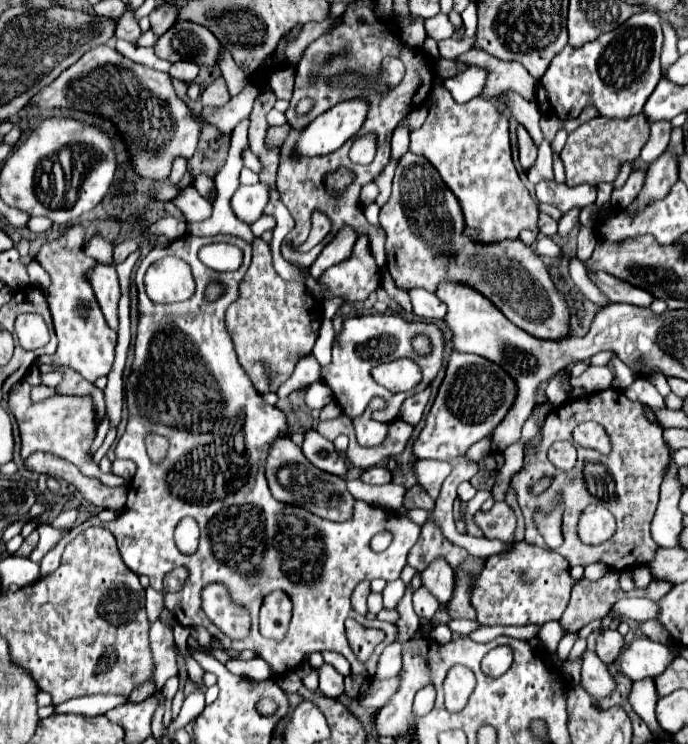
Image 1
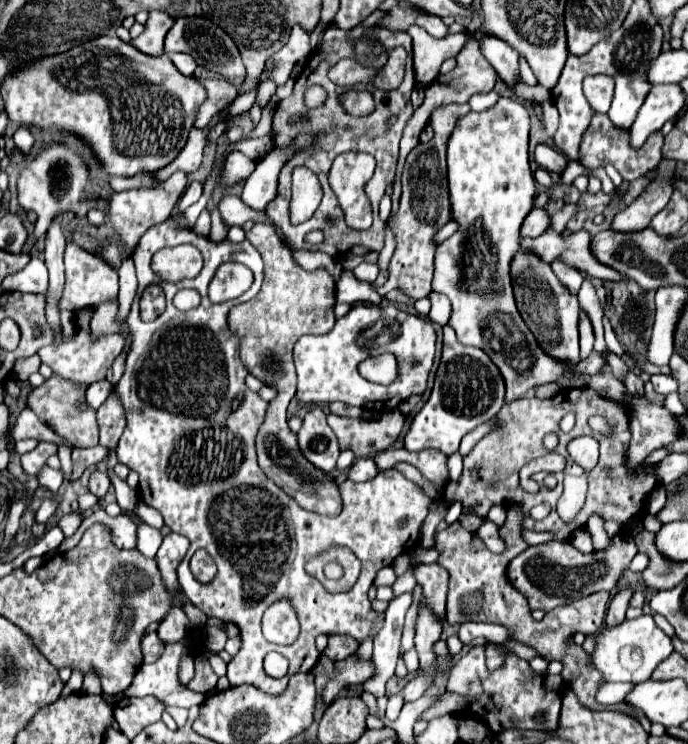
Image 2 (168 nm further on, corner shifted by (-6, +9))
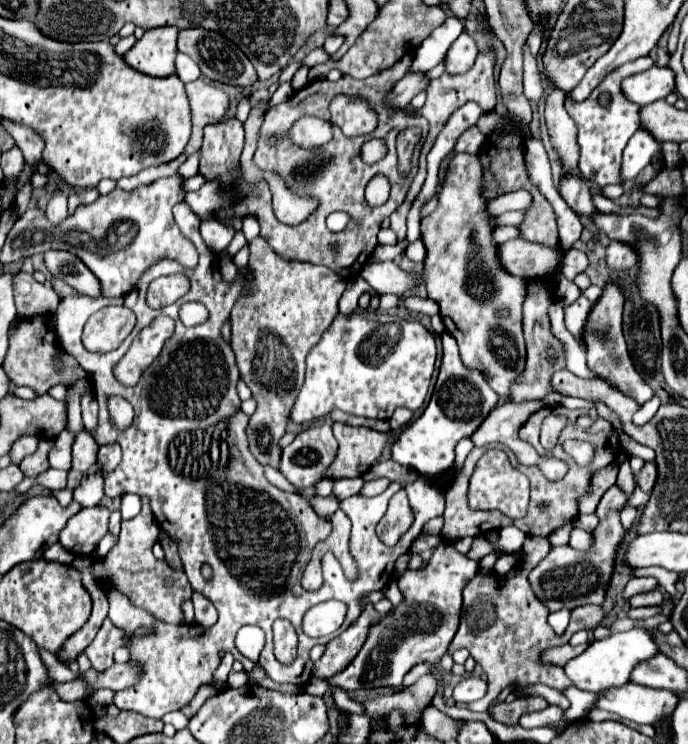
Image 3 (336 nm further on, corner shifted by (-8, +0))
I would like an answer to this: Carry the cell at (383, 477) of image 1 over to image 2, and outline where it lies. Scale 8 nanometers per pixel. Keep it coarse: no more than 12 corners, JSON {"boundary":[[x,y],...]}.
{"boundary":[[371,458],[353,462],[347,478],[353,482],[367,482],[377,474]]}

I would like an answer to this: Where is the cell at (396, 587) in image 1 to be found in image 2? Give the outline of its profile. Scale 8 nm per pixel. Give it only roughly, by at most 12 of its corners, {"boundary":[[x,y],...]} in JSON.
{"boundary":[[411,594],[391,600],[373,640],[377,674],[363,684],[375,698],[401,656],[403,620]]}

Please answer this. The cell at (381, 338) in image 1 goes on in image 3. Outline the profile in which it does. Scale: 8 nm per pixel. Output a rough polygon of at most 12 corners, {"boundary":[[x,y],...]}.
{"boundary":[[339,315],[307,355],[291,419],[389,421],[429,389],[433,333]]}

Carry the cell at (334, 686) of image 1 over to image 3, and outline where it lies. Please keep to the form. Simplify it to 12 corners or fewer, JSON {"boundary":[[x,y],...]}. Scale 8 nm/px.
{"boundary":[[395,581],[383,589],[385,597],[393,603],[393,607],[403,601],[401,591]]}

